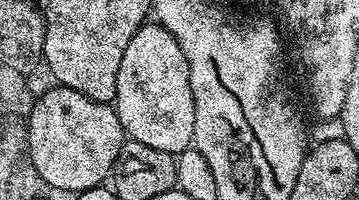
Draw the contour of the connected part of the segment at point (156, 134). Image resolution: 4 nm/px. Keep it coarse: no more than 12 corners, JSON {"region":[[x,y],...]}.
{"region":[[134,31],[114,108],[127,140],[193,148],[194,95],[178,41]]}

